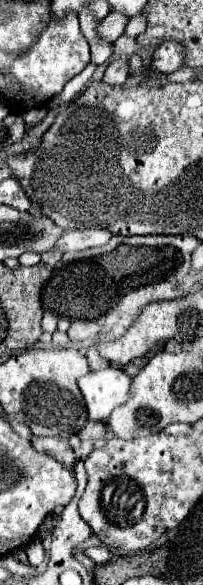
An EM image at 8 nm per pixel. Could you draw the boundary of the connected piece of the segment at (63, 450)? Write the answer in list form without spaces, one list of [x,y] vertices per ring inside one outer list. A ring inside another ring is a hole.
[[[34,438],[32,440],[32,446],[38,450],[38,452],[44,452],[44,454],[50,454],[50,456],[54,456],[62,466],[66,466],[66,468],[74,468],[74,452],[72,452],[72,448],[70,448],[70,444],[68,442],[64,442],[64,440],[60,440],[60,438]]]

